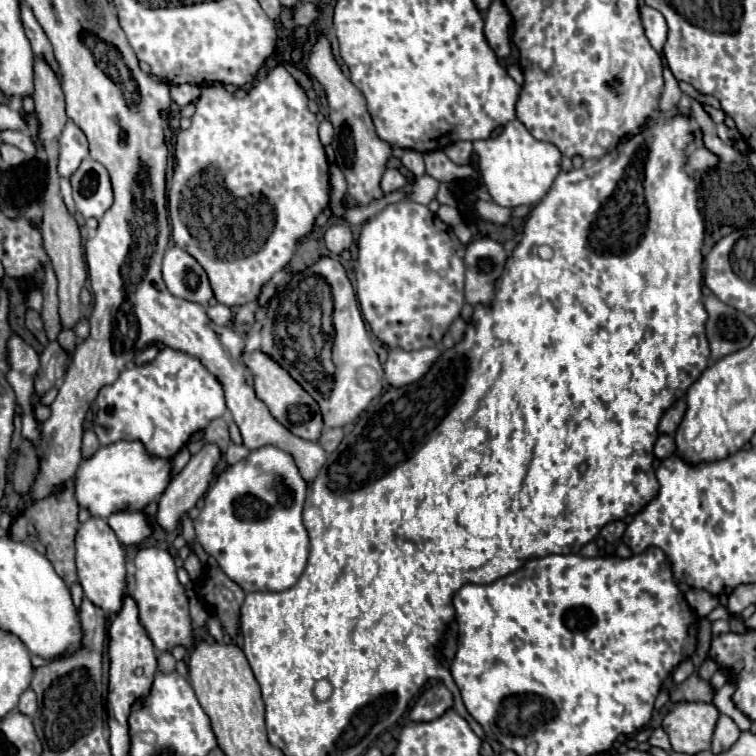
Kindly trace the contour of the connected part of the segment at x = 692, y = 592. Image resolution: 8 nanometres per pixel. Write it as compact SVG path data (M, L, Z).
M689 589L685 593L685 599L699 617L707 617L707 613L719 605L719 599L705 589Z

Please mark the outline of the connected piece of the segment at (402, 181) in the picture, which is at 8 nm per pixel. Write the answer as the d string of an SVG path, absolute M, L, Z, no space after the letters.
M387 169L383 175L383 181L381 181L381 189L385 193L393 193L393 191L399 191L403 187L407 187L407 179L397 169Z

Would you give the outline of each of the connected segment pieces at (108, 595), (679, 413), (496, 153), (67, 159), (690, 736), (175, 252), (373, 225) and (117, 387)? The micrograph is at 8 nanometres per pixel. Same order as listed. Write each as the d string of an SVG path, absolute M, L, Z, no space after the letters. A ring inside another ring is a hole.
M91 517L89 521L81 523L75 537L75 549L77 549L77 577L85 595L105 613L109 615L119 613L123 605L123 597L127 593L127 567L125 567L125 553L121 549L121 543L117 541L107 521L99 517Z
M679 399L679 401L675 401L673 407L671 407L669 411L665 411L665 415L661 417L661 421L659 421L659 433L663 433L663 435L665 435L665 433L667 433L667 435L675 435L679 423L681 423L681 419L683 419L683 415L685 415L685 401Z
M509 121L503 133L495 139L473 141L479 155L479 171L493 201L503 207L537 205L549 191L551 183L561 171L561 153L553 143L535 139L521 121Z
M67 121L65 129L59 137L59 145L61 145L61 153L59 153L59 167L57 169L59 169L61 177L69 177L81 165L81 161L85 157L89 157L85 133L73 121Z
M677 703L665 715L663 731L669 735L673 751L697 755L711 749L717 719L719 711L711 703Z
M171 247L163 257L163 281L167 289L181 299L207 305L213 297L203 267L179 247Z
M409 199L387 205L379 215L361 227L359 235L359 273L357 273L357 299L363 319L369 323L373 335L387 347L405 351L437 345L447 333L449 325L459 319L463 307L463 281L465 281L465 247L461 247L453 229L445 225L425 205Z
M165 347L145 367L125 369L115 383L105 385L93 403L93 413L93 431L101 445L137 439L151 455L171 459L195 431L205 429L211 419L223 417L227 405L221 383L197 359Z

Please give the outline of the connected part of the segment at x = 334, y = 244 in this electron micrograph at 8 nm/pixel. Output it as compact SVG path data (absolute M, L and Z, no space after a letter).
M335 223L335 225L331 225L325 231L323 241L325 241L325 247L331 253L339 255L341 251L345 251L345 249L351 247L351 243L353 243L353 231L351 231L351 227L347 223Z

